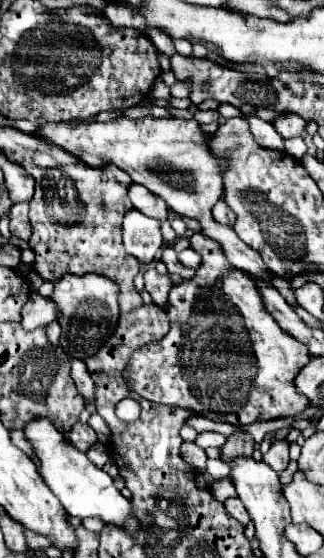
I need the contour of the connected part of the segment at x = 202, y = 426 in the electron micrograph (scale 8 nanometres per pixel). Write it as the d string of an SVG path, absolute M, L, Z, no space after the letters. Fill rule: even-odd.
M190 416L190 420L186 424L192 426L196 432L220 432L224 436L230 436L234 432L234 426L224 424L224 422L214 422L214 420L202 418L202 416Z

